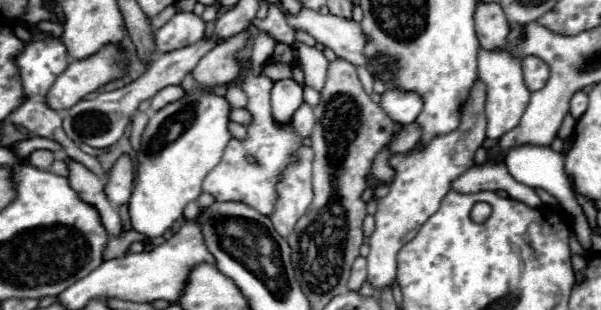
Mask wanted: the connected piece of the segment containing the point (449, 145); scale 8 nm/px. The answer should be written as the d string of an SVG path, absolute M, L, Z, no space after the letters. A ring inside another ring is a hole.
M477 80L469 92L467 102L461 108L461 122L457 130L449 134L433 136L425 146L395 156L393 166L397 176L389 186L387 194L379 198L377 212L375 212L375 232L369 238L371 252L367 256L367 266L369 266L367 280L375 286L375 290L393 284L397 272L397 252L401 250L401 246L413 240L419 228L423 226L423 222L433 212L439 210L441 200L451 190L451 182L473 166L473 160L469 160L469 156L473 156L475 150L485 140L485 128L487 128L485 100L487 100L487 88L481 80ZM461 154L467 158L461 158ZM453 156L459 156L459 160Z

